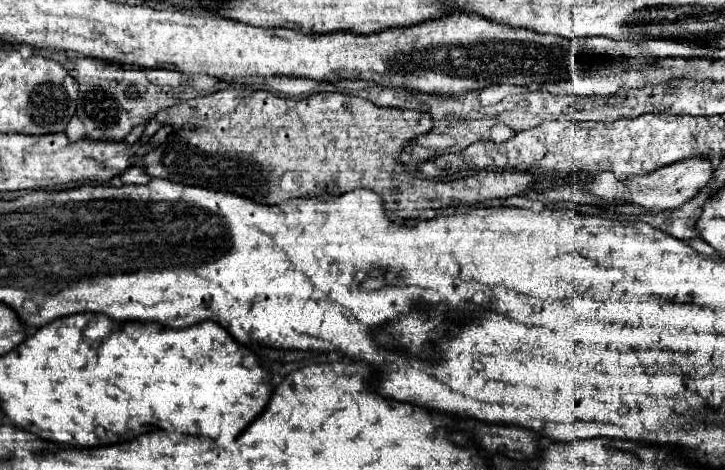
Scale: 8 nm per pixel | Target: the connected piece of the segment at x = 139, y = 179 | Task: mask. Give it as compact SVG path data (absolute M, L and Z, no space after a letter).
M139 163L139 165L129 167L129 169L120 176L120 179L123 184L145 185L151 177L145 173L143 163Z

